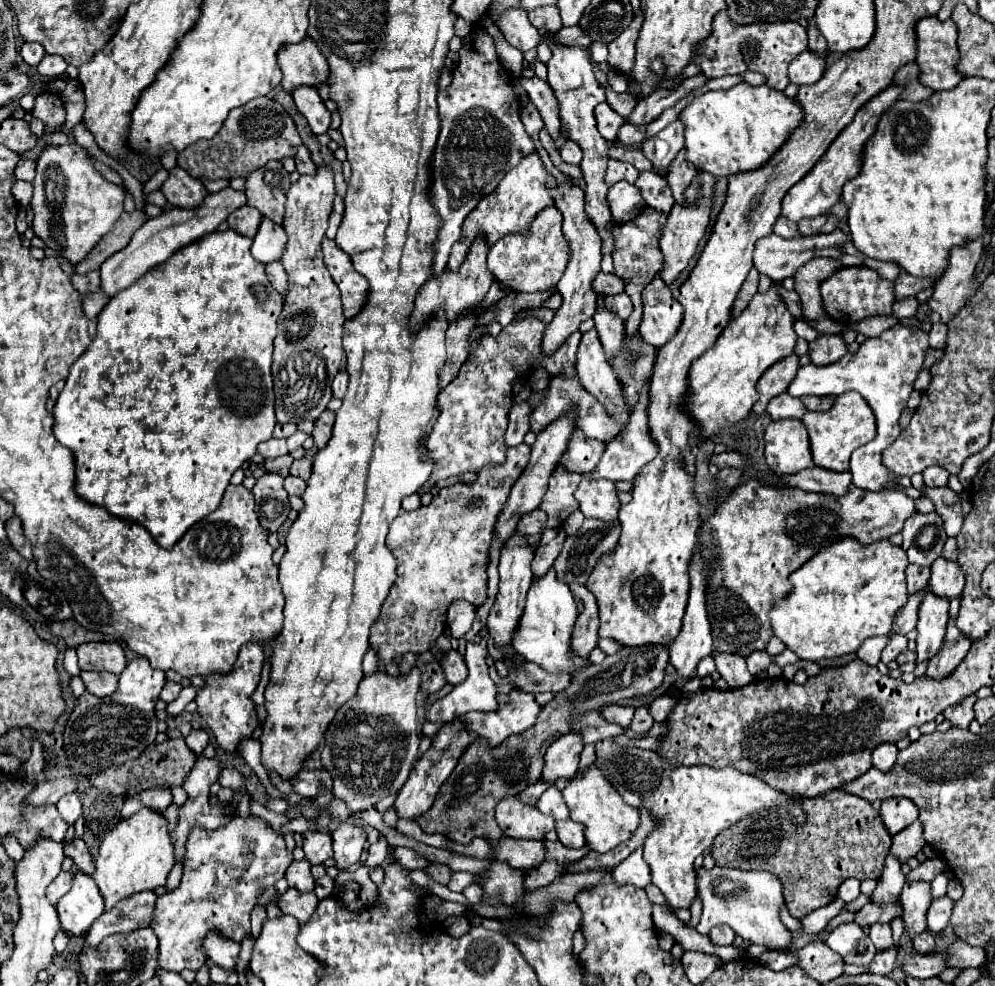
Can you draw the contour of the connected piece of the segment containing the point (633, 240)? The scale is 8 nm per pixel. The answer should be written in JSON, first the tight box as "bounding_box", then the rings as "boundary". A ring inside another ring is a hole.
{"bounding_box":[613,207,667,335],"boundary":[[[645,207],[641,211],[641,215],[635,217],[633,221],[613,227],[615,273],[627,283],[627,295],[631,297],[633,307],[635,307],[631,317],[625,321],[627,335],[633,335],[637,331],[637,327],[639,327],[639,321],[641,321],[641,291],[645,289],[647,283],[651,283],[651,279],[655,277],[655,273],[663,265],[663,253],[659,249],[659,239],[661,239],[661,229],[663,229],[665,223],[667,223],[665,213],[657,213],[657,211],[649,209],[649,207]]]}

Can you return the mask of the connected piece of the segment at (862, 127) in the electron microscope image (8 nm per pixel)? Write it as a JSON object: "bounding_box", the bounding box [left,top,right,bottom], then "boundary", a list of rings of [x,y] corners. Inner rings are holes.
{"bounding_box":[781,85,901,223],"boundary":[[[889,85],[885,91],[881,91],[869,103],[863,105],[863,109],[851,121],[851,125],[847,125],[837,135],[837,139],[831,143],[831,147],[825,151],[825,155],[817,161],[817,165],[795,187],[791,187],[791,191],[787,191],[787,195],[781,203],[781,215],[783,217],[799,223],[803,219],[813,219],[813,217],[819,217],[819,215],[827,215],[831,211],[831,207],[835,207],[835,203],[841,201],[843,185],[859,173],[859,165],[861,165],[859,159],[863,155],[865,141],[873,135],[881,113],[899,99],[899,93],[901,93],[901,87]]]}

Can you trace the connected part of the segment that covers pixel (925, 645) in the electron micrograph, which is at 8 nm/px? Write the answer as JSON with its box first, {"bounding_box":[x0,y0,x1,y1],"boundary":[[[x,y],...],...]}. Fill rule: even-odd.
{"bounding_box":[917,589,949,661],"boundary":[[[931,589],[925,591],[919,605],[919,621],[917,621],[917,661],[931,659],[945,635],[949,619],[949,599],[935,595]]]}

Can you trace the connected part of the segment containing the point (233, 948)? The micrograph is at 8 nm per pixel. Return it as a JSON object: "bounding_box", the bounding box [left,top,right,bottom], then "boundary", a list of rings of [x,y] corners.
{"bounding_box":[203,933,239,969],"boundary":[[[209,933],[207,939],[203,941],[205,951],[209,955],[209,961],[223,967],[223,969],[235,969],[237,963],[237,955],[239,955],[239,943],[229,941],[229,939],[221,939],[217,933]]]}

